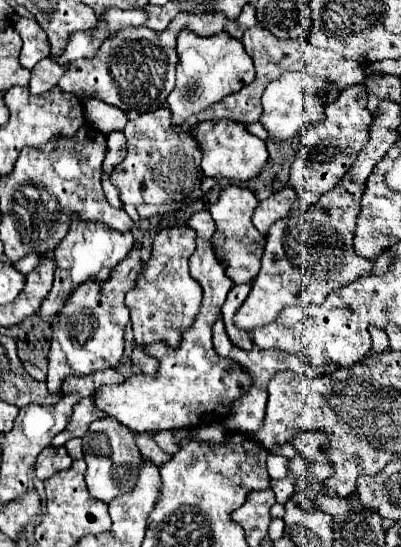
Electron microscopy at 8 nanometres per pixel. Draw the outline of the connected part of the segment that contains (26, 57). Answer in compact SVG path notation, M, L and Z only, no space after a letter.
M18 18L16 20L16 30L22 36L22 54L20 54L20 64L28 70L32 70L34 64L38 64L42 58L50 56L50 44L36 20L28 18Z

